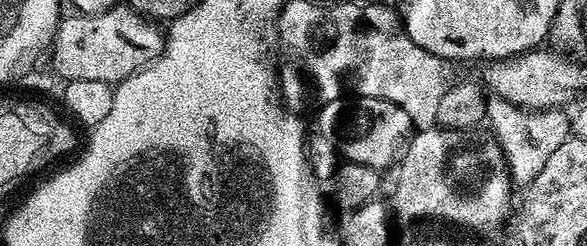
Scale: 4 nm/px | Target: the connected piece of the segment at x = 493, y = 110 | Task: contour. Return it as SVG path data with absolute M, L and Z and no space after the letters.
M491 97L486 103L486 120L494 126L496 144L507 162L507 171L515 185L530 184L536 175L544 170L545 163L559 146L571 136L571 115L565 109L523 109L498 97Z

